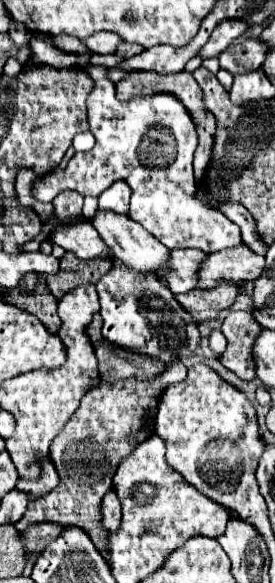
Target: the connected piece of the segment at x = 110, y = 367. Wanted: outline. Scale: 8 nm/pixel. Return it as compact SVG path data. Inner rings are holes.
M93 316L93 322L89 324L89 338L93 340L93 348L99 360L99 372L103 380L121 380L121 378L137 378L137 380L149 380L155 374L159 376L165 372L167 364L161 360L155 360L151 356L127 352L125 348L117 344L109 344L101 334L101 316Z

